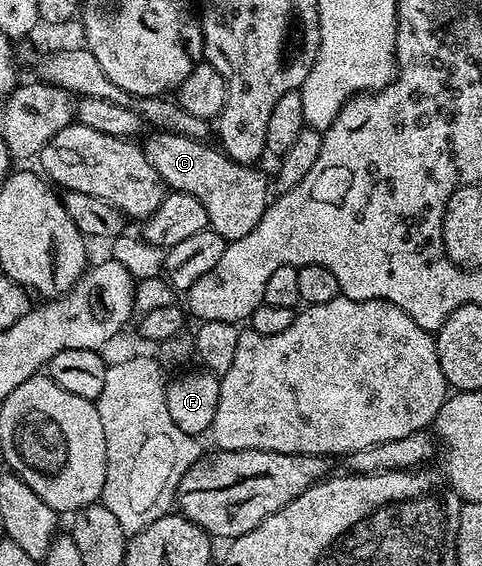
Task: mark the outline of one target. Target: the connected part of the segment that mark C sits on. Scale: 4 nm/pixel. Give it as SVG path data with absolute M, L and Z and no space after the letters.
M155 131L143 143L146 159L157 169L163 184L170 190L191 193L202 205L208 219L210 230L215 231L227 242L239 240L255 229L264 216L269 202L267 193L271 190L260 168L252 164L235 162L215 145L200 139L181 137L171 131Z

